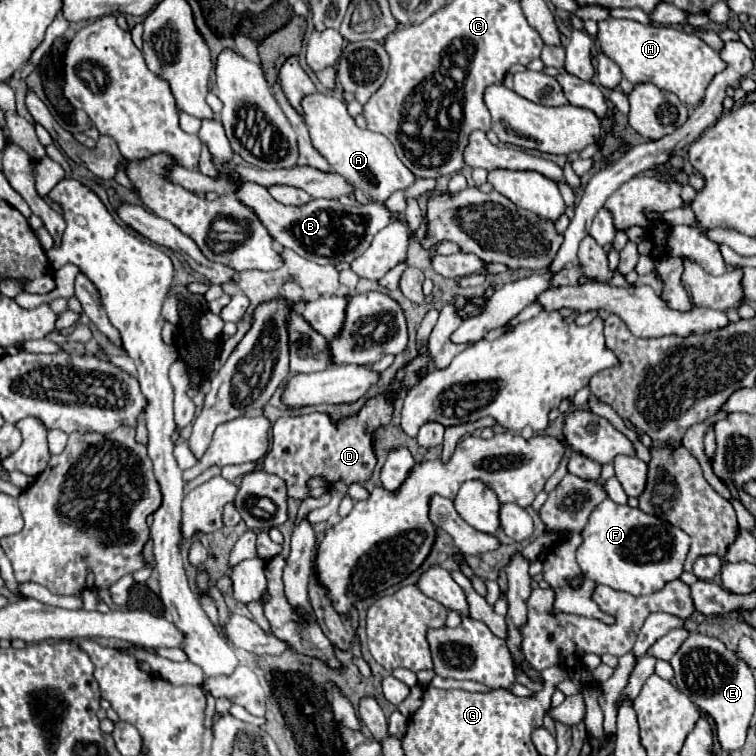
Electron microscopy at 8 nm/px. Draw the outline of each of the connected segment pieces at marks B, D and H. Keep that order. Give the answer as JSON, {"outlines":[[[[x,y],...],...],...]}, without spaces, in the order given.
{"outlines":[[[[230,162],[220,164],[218,170],[236,186],[234,196],[260,218],[260,222],[266,226],[274,242],[278,242],[284,248],[294,250],[298,256],[312,260],[316,264],[338,264],[338,262],[350,262],[358,258],[370,246],[374,234],[382,230],[394,214],[404,212],[408,196],[418,198],[434,190],[434,180],[428,178],[428,180],[418,180],[408,190],[396,192],[394,196],[388,198],[384,206],[374,204],[374,202],[364,204],[364,206],[344,206],[338,200],[324,200],[324,198],[310,200],[304,206],[284,206],[284,204],[278,204],[264,186],[254,184],[254,182],[244,182],[240,174],[234,170],[234,166],[230,166]]],[[[428,352],[418,354],[414,360],[410,360],[396,372],[394,382],[388,386],[386,394],[376,394],[374,398],[368,398],[356,414],[346,416],[342,420],[332,420],[328,414],[322,412],[302,416],[280,416],[272,424],[272,448],[264,456],[264,472],[280,476],[286,482],[288,498],[294,500],[304,500],[310,496],[308,480],[312,478],[322,478],[330,486],[338,480],[344,480],[346,486],[370,480],[376,466],[376,454],[372,448],[374,432],[390,424],[394,414],[394,398],[402,390],[414,386],[420,378],[420,370],[424,366],[430,366],[432,362],[434,360]]],[[[608,18],[598,22],[596,40],[600,42],[600,50],[620,66],[626,80],[632,84],[652,82],[660,90],[674,92],[688,106],[700,104],[710,80],[726,68],[726,62],[714,48],[674,26],[644,26],[636,20]]]]}

